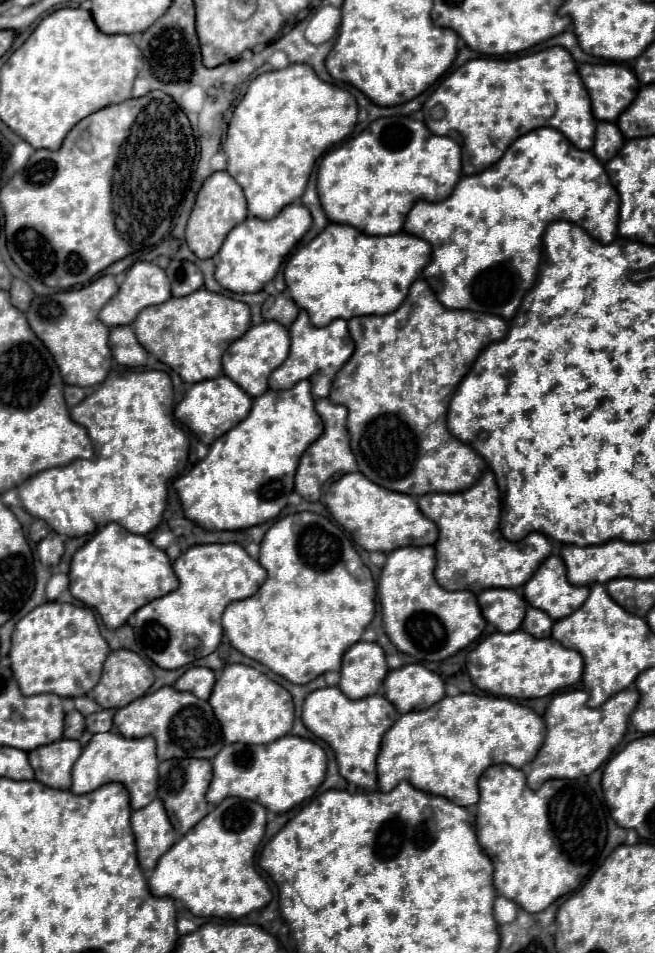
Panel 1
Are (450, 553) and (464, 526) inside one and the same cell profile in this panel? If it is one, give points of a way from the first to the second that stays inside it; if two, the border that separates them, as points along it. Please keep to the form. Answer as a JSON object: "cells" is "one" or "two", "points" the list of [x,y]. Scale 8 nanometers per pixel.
{"cells":"one","points":[[453,531]]}

